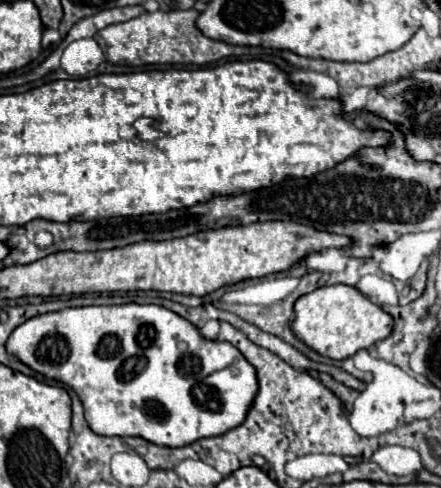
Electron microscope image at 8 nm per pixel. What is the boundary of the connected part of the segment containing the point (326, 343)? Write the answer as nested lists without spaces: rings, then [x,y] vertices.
[[[347,284],[321,286],[315,292],[301,296],[295,306],[295,320],[291,322],[291,330],[299,340],[303,340],[309,348],[315,348],[321,356],[343,360],[351,358],[357,350],[371,348],[383,336],[391,334],[391,316],[381,310],[381,306],[373,304],[367,296],[363,296],[357,288]]]

